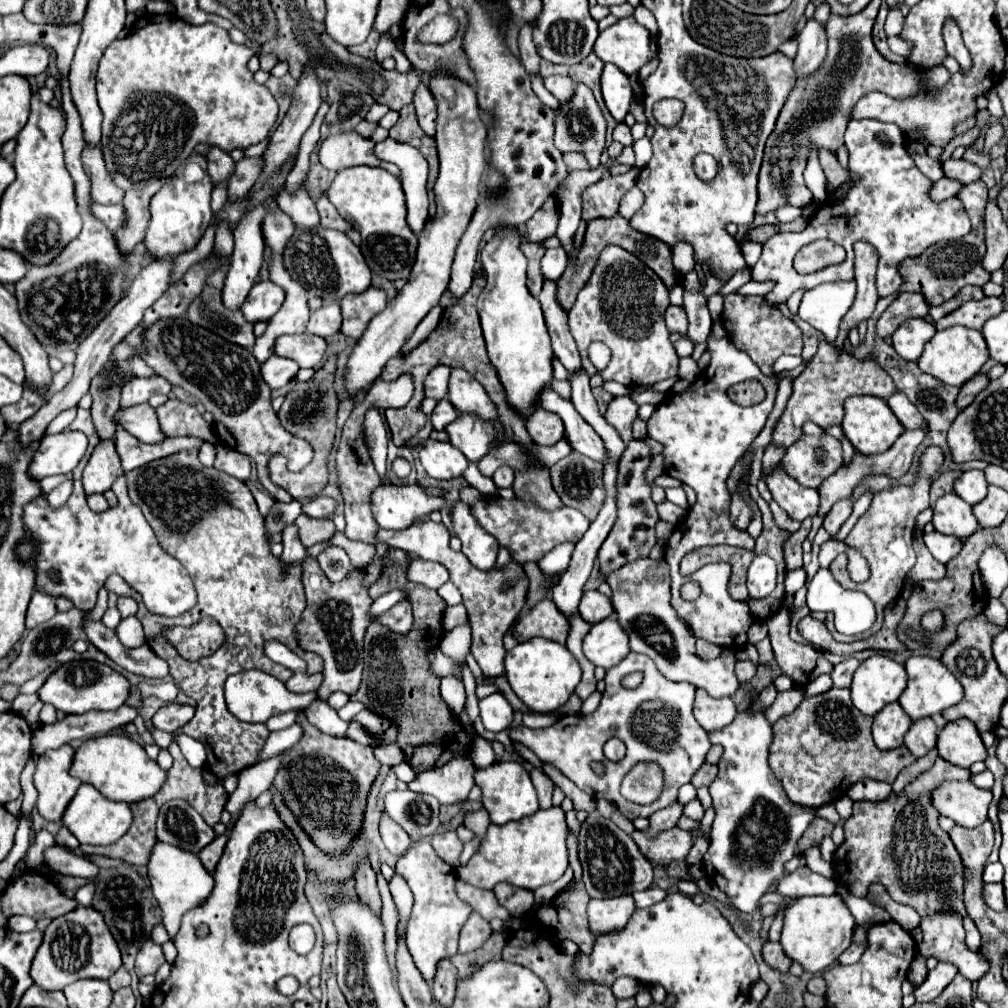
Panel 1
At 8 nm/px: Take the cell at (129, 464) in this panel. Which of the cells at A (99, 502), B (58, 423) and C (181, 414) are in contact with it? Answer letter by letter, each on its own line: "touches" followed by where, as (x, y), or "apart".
A: apart
B: apart
C: touches (186, 436)

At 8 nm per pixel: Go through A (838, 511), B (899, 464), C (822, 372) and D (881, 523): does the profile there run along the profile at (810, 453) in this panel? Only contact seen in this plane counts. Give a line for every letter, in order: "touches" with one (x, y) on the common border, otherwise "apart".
A: apart
B: touches (829, 475)
C: touches (793, 442)
D: apart

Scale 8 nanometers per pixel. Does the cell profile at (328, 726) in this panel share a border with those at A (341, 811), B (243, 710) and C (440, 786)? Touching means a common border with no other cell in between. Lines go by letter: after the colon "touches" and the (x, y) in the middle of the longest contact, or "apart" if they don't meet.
A: touches (319, 729)
B: touches (310, 704)
C: apart

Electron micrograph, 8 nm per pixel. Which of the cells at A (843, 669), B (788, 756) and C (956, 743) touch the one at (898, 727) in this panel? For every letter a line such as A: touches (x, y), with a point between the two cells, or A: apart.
A: apart
B: touches (875, 742)
C: apart

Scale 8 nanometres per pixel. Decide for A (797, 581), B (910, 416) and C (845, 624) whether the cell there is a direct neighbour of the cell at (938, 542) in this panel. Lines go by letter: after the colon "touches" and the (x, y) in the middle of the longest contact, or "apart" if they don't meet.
A: apart
B: apart
C: apart

